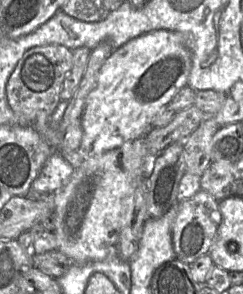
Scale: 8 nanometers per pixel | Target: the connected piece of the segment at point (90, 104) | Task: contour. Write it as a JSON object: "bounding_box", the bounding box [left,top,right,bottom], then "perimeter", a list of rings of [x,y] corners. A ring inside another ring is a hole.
{"bounding_box":[78,29,191,159],"perimeter":[[[164,29],[140,35],[114,49],[99,71],[96,86],[88,95],[81,116],[83,137],[78,151],[84,159],[85,156],[104,153],[120,147],[129,140],[144,136],[153,117],[168,105],[179,89],[187,86],[191,66],[191,53],[182,37]]]}

